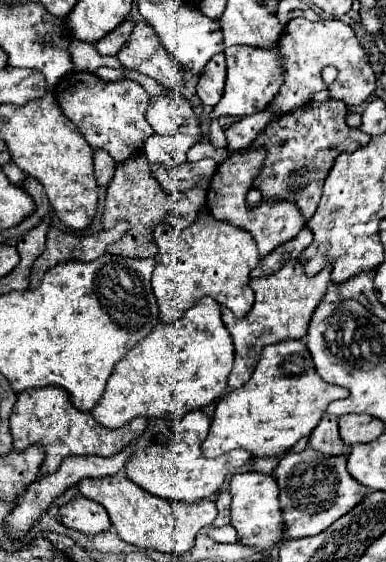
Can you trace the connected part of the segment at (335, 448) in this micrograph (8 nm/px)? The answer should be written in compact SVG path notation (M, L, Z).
M323 416L319 422L317 430L309 436L309 446L323 452L323 454L341 454L343 452L343 440L339 436L339 426L337 426L337 416Z

